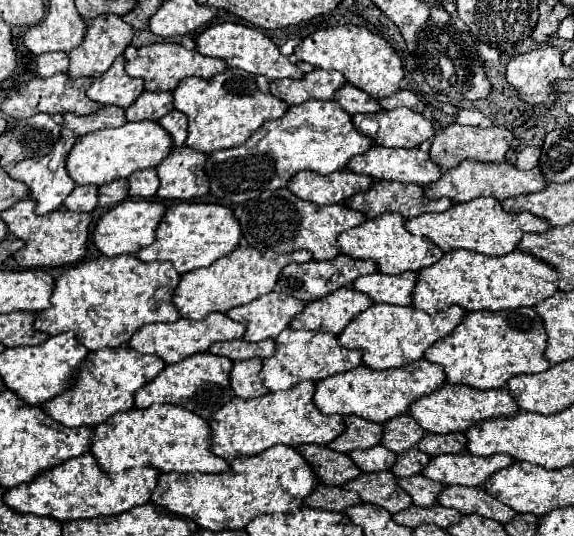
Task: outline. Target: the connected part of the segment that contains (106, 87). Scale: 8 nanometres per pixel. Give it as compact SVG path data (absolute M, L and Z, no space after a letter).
M119 55L109 71L93 81L87 89L87 97L101 103L101 105L119 105L127 109L141 93L143 93L143 79L129 77L125 71L127 59Z

